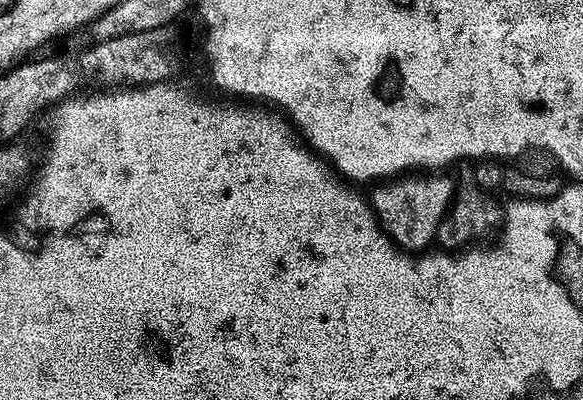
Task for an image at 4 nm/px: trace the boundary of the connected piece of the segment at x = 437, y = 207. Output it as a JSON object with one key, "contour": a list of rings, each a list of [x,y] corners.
{"contour":[[[408,173],[403,177],[392,177],[387,181],[380,181],[370,194],[372,210],[376,212],[376,217],[380,221],[380,226],[384,232],[392,238],[393,243],[398,247],[403,247],[405,252],[420,253],[433,246],[436,238],[436,230],[441,219],[448,214],[449,207],[452,206],[454,198],[454,183],[448,179],[443,179],[440,173]]]}

